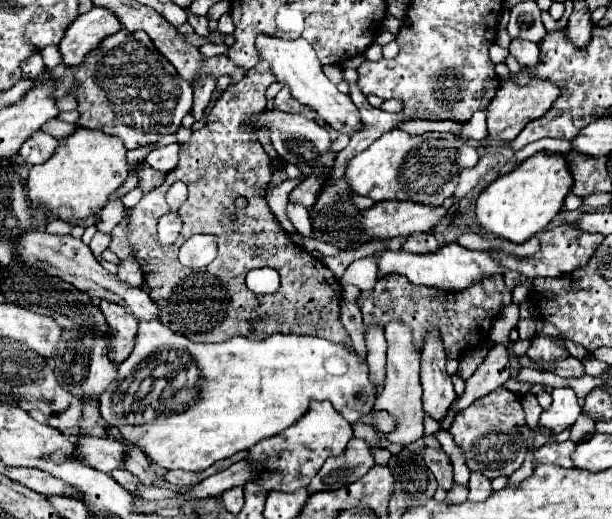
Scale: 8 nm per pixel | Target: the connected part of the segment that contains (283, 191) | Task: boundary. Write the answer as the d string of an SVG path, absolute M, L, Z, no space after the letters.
M299 176L295 180L285 180L283 184L279 184L275 188L267 188L267 192L265 192L265 200L267 200L271 212L281 222L283 230L289 232L289 234L293 234L293 236L301 236L301 234L297 232L297 228L287 218L287 204L289 204L289 192L291 192L291 188L295 188L295 184L299 184L301 180L303 180L303 176Z

